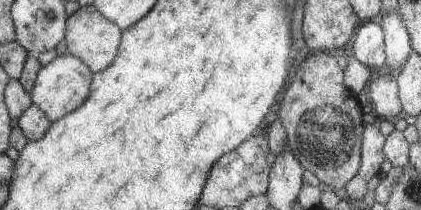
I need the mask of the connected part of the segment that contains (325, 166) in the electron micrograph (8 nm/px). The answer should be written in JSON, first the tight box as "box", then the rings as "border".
{"box":[274,51,364,193],"border":[[[316,51],[309,53],[306,59],[299,63],[299,69],[295,71],[295,75],[293,75],[293,79],[289,82],[289,87],[285,89],[285,95],[283,95],[283,101],[279,102],[279,108],[276,111],[276,115],[274,120],[283,126],[285,129],[285,133],[287,136],[288,149],[291,150],[291,153],[295,156],[295,159],[301,163],[301,167],[304,171],[310,171],[314,173],[316,176],[322,178],[322,182],[324,187],[328,189],[332,189],[333,191],[338,191],[342,193],[343,188],[353,177],[357,175],[359,171],[359,167],[361,165],[361,146],[362,146],[362,135],[364,129],[363,124],[363,111],[361,105],[359,103],[359,99],[357,98],[355,93],[351,93],[347,87],[345,87],[344,80],[344,70],[339,67],[337,64],[337,58],[329,55],[328,52]]]}

